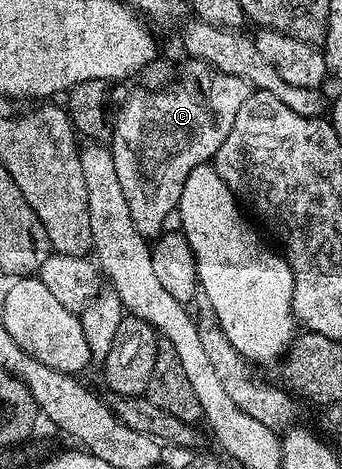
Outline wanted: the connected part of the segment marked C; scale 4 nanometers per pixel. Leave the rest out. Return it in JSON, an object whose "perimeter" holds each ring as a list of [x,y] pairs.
{"perimeter":[[[192,58],[186,62],[188,64],[184,66],[183,77],[179,81],[176,79],[170,86],[158,90],[142,90],[136,96],[129,97],[123,109],[114,113],[111,125],[109,147],[113,154],[113,167],[117,169],[125,202],[129,202],[133,226],[137,226],[141,235],[148,238],[163,235],[164,219],[170,211],[179,207],[181,190],[185,190],[185,178],[189,178],[197,166],[214,161],[217,150],[221,150],[221,142],[229,138],[229,130],[233,130],[233,122],[237,122],[237,110],[245,106],[245,98],[249,98],[253,91],[240,77],[218,72],[210,66],[204,67]]]}

